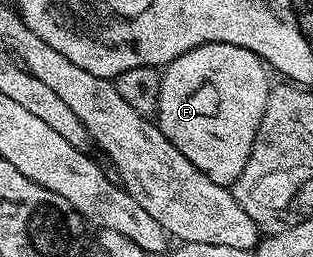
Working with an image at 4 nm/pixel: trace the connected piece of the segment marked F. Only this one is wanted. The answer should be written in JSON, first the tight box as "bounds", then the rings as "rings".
{"bounds":[158,43,272,186],"rings":[[[208,43],[180,55],[161,74],[158,128],[212,183],[233,186],[264,119],[272,84],[266,62],[232,43]]]}

